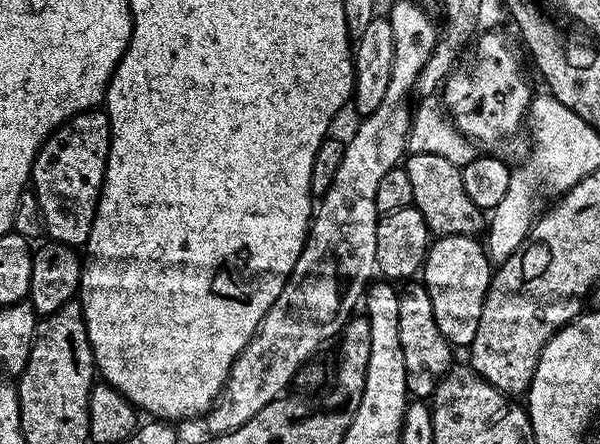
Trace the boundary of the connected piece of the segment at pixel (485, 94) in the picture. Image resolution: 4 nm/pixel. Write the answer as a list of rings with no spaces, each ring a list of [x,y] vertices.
[[[483,32],[475,37],[471,45],[472,57],[455,67],[444,81],[442,103],[463,136],[481,149],[500,150],[496,148],[502,147],[511,138],[512,132],[525,127],[534,89],[524,73],[525,57],[517,41],[512,41],[504,32]]]

